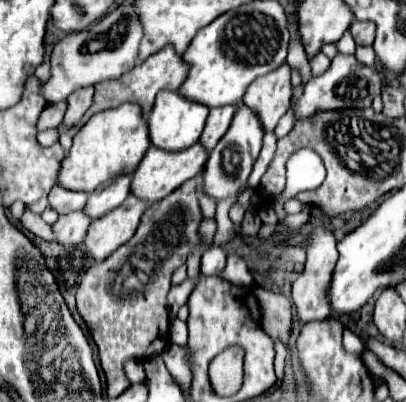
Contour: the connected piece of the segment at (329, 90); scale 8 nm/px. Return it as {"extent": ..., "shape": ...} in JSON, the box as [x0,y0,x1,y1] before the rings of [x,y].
{"extent":[293,56,381,120],"shape":[[[335,56],[325,74],[311,76],[303,84],[301,96],[297,96],[293,110],[295,110],[295,118],[303,120],[317,112],[343,110],[343,108],[369,108],[373,98],[379,94],[381,94],[381,74],[379,72],[359,64],[355,56]]]}

